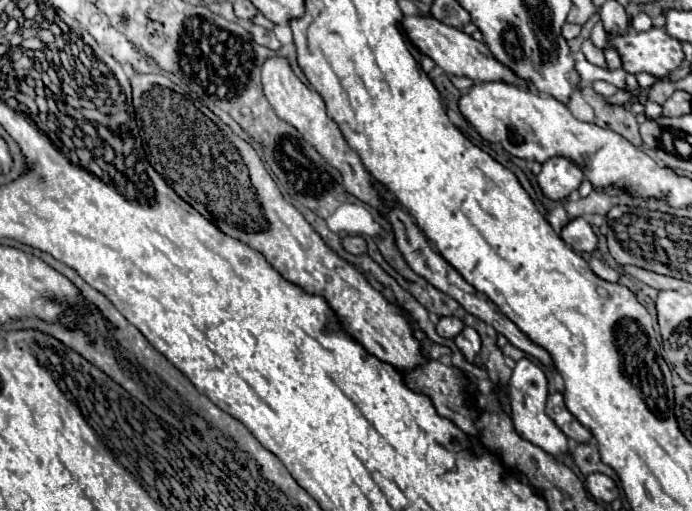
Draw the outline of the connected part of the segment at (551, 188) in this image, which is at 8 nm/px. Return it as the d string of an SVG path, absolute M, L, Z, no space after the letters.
M550 158L542 164L542 172L538 174L538 186L544 196L550 200L568 198L584 180L582 170L566 158Z

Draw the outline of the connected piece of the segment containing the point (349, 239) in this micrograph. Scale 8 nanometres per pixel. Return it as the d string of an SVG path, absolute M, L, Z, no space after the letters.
M344 236L342 238L342 246L350 254L364 254L366 252L366 240L362 236Z

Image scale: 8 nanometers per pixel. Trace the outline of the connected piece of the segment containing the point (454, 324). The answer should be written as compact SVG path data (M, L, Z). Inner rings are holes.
M456 316L440 318L438 324L436 324L436 332L438 332L442 338L454 338L462 328L464 328L464 324L462 324L462 320L456 318Z

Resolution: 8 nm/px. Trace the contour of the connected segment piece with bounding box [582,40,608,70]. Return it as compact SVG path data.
M586 40L586 42L582 44L582 54L586 56L586 60L588 60L588 62L592 62L592 64L596 64L596 66L604 68L604 70L608 70L606 60L604 60L604 52L602 52L602 50L598 50L590 40Z

